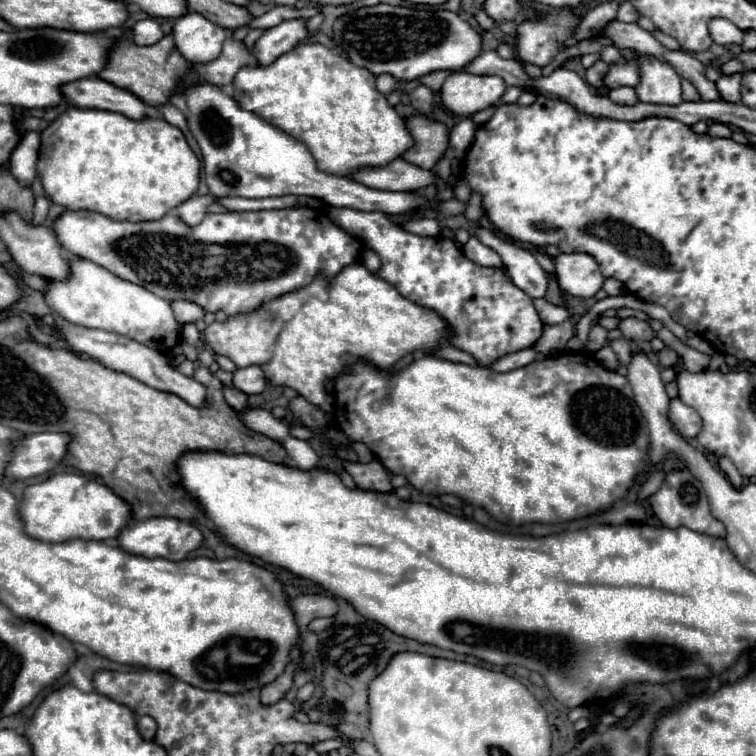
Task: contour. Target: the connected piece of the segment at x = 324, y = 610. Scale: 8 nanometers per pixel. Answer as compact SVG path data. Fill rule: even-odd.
M301 595L295 599L289 599L291 609L295 611L297 623L301 627L301 633L307 631L307 625L317 617L333 617L339 611L339 605L329 595Z

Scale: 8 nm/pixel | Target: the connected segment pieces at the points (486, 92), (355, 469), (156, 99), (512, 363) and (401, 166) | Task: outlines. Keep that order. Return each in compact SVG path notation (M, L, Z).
M455 71L441 87L441 101L455 115L469 117L477 111L497 105L505 89L507 85L501 77Z
M373 459L369 463L345 461L345 469L353 477L357 487L363 491L379 491L379 493L391 493L393 491L391 481L389 481L389 473L381 473L381 475L377 473L383 469L379 459Z
M165 35L159 43L155 43L151 47L139 47L139 45L127 45L125 47L125 39L119 37L115 41L115 51L111 53L111 61L99 73L99 77L117 85L117 87L121 87L121 89L127 89L127 91L135 93L147 105L161 107L161 105L167 105L171 101L171 97L175 95L177 85L185 79L185 75L189 71L191 71L191 67L181 57L181 53L177 51L171 35Z
M535 349L517 351L517 353L511 353L511 355L505 355L505 357L497 359L493 365L489 365L489 369L493 369L493 371L513 371L513 369L529 365L535 359L535 355L537 355Z
M395 159L385 167L361 169L353 173L351 179L383 191L417 191L421 187L433 185L437 177L429 169L405 163L405 159Z

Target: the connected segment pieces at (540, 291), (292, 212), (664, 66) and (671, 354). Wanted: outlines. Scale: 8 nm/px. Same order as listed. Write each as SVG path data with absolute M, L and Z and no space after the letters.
M477 227L475 237L501 255L507 273L521 291L525 291L529 297L545 297L545 271L539 267L531 251L497 237L485 227Z
M289 207L273 211L243 211L243 213L207 213L205 219L191 227L175 215L165 215L159 221L113 221L101 213L65 211L53 227L59 243L73 255L93 261L113 275L145 287L167 301L191 301L205 313L223 311L227 317L251 315L265 303L279 299L309 285L317 275L333 279L341 269L359 261L361 241L337 227L325 213L311 207Z
M637 55L635 59L639 67L639 85L635 87L639 101L645 103L661 103L661 105L677 105L681 103L681 77L669 63L661 63L661 59L653 59L653 55Z
M667 347L663 351L659 351L657 357L659 357L659 367L673 367L679 361L677 353L673 349L667 349Z

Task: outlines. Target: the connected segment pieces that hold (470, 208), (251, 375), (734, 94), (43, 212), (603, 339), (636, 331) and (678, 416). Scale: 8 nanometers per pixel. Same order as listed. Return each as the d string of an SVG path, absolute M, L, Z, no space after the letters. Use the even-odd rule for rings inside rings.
M473 193L467 203L467 209L465 211L465 216L472 222L477 222L483 215L483 210L481 207L482 198L480 194Z
M245 367L245 369L237 369L233 373L233 387L237 391L243 391L247 395L255 395L255 393L261 393L265 389L267 381L265 381L265 375L259 367Z
M733 73L733 75L723 75L715 85L723 97L723 101L729 103L741 103L741 73Z
M39 197L35 201L35 217L33 217L33 223L35 225L43 225L43 221L47 219L47 211L49 211L49 199Z
M593 325L589 333L589 341L585 343L585 349L592 353L600 350L604 345L608 344L608 332L601 325Z
M635 317L623 319L619 329L621 329L625 339L637 341L637 343L649 343L655 337L655 331L651 329L651 325L647 321L641 321L641 319L635 319Z
M673 399L671 401L671 409L669 409L669 419L675 425L675 429L687 437L693 439L699 435L701 431L701 417L697 415L697 411L693 411L693 407L681 403L681 399Z

